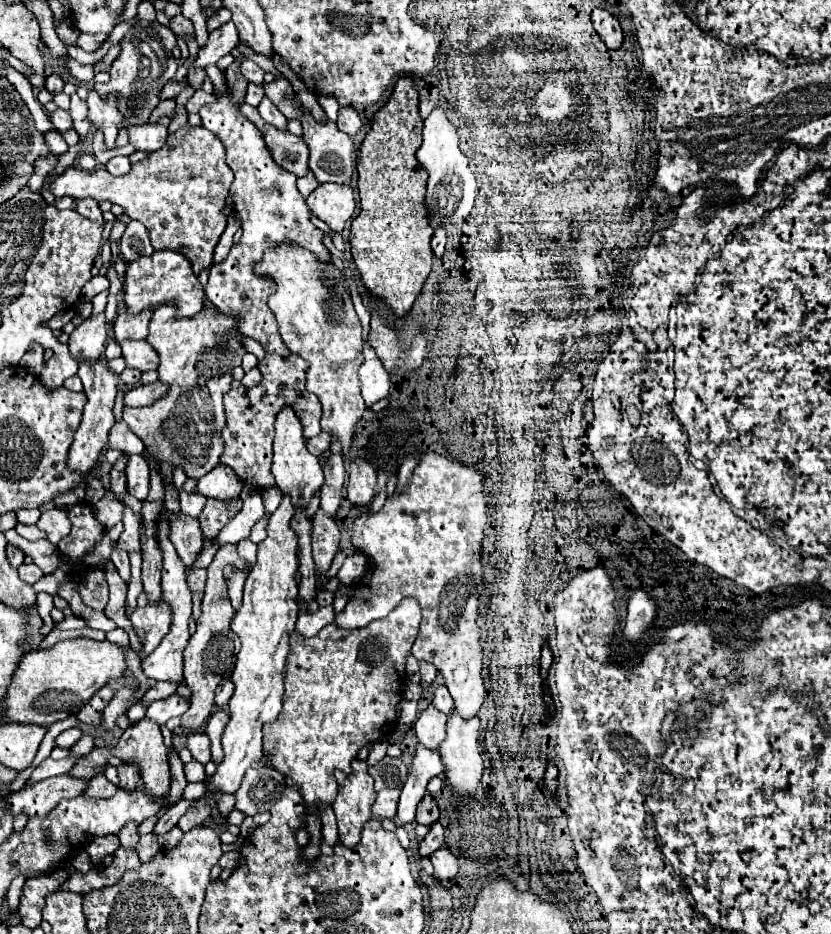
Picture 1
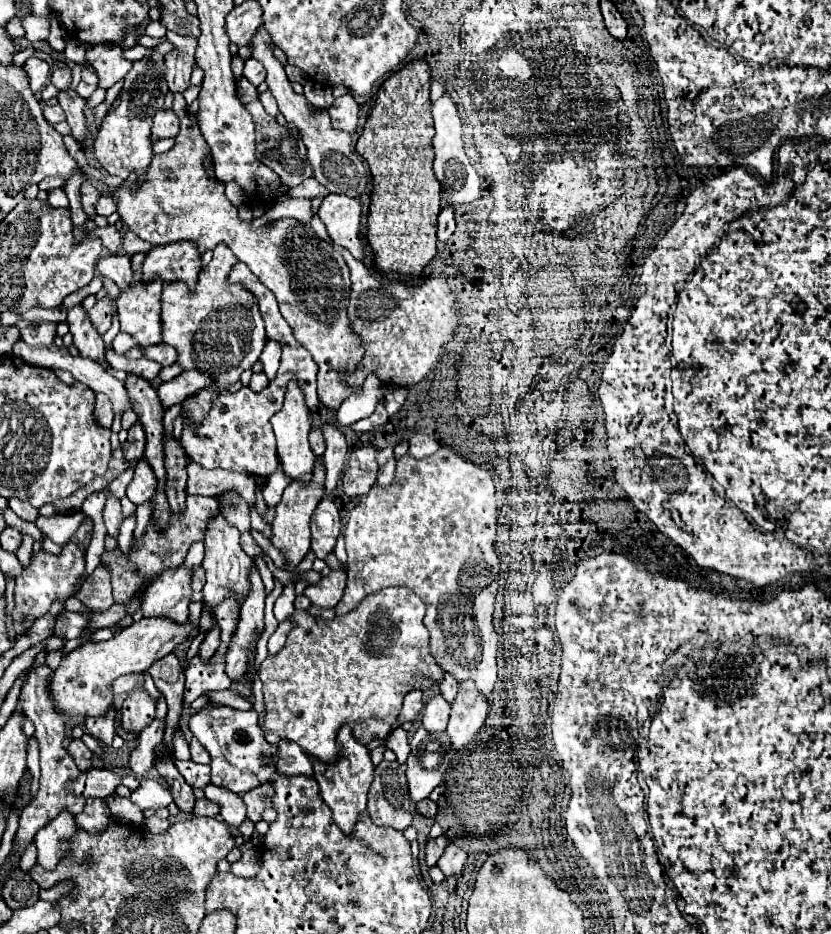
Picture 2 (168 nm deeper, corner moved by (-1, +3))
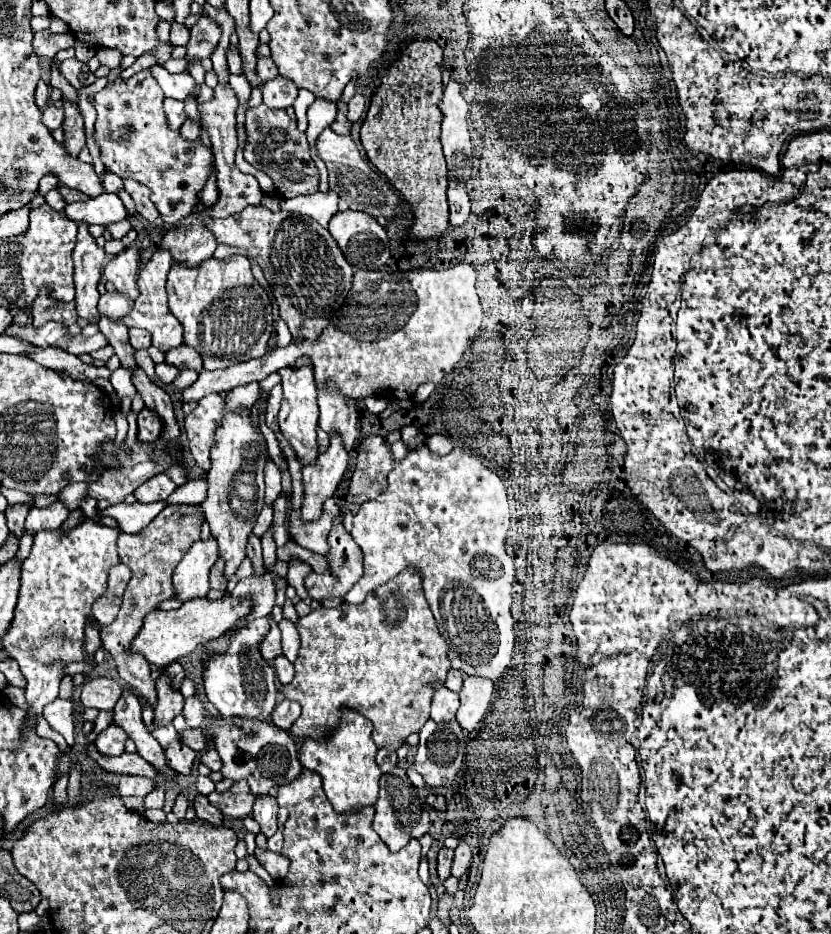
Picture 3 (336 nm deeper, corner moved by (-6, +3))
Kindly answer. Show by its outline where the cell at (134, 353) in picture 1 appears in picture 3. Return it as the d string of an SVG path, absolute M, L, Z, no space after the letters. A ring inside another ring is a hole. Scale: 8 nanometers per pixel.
M180 345L176 349L170 349L166 353L166 363L178 367L178 369L192 369L196 373L202 371L202 357L196 349L188 347L188 345Z

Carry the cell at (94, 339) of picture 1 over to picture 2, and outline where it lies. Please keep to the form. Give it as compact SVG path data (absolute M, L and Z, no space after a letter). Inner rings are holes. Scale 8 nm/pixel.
M101 299L89 311L89 319L91 319L91 323L93 323L93 327L97 329L99 335L103 335L105 331L109 331L113 309L115 309L115 305L109 299Z

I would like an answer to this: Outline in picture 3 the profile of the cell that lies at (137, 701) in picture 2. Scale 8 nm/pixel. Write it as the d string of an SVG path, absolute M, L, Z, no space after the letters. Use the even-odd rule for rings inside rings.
M168 505L148 527L144 527L140 533L128 535L122 533L118 539L118 555L122 563L126 563L134 577L130 579L126 593L124 593L124 605L118 613L118 617L110 623L104 625L100 631L102 637L102 647L114 657L118 675L132 687L136 689L138 695L142 695L150 705L156 703L154 695L154 681L150 677L150 667L146 659L138 653L128 653L130 645L136 637L136 633L142 629L144 617L158 609L158 605L166 599L174 597L174 585L172 585L172 573L176 563L186 555L186 551L192 547L194 541L200 539L200 527L202 527L202 509L200 507L188 507L188 505Z

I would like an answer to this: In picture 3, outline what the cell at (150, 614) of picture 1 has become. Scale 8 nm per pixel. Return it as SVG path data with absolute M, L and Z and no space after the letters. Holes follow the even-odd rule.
M212 537L206 541L202 539L196 541L174 571L176 597L182 601L204 597L210 591L208 575L216 561L218 561L218 543L214 543Z

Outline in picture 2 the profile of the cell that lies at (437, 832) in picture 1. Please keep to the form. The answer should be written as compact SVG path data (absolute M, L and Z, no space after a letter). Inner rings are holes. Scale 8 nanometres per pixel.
M439 835L439 837L427 841L427 845L425 845L425 861L427 861L429 867L433 867L439 861L439 857L443 855L447 845L449 845L449 841L447 841L445 835Z

